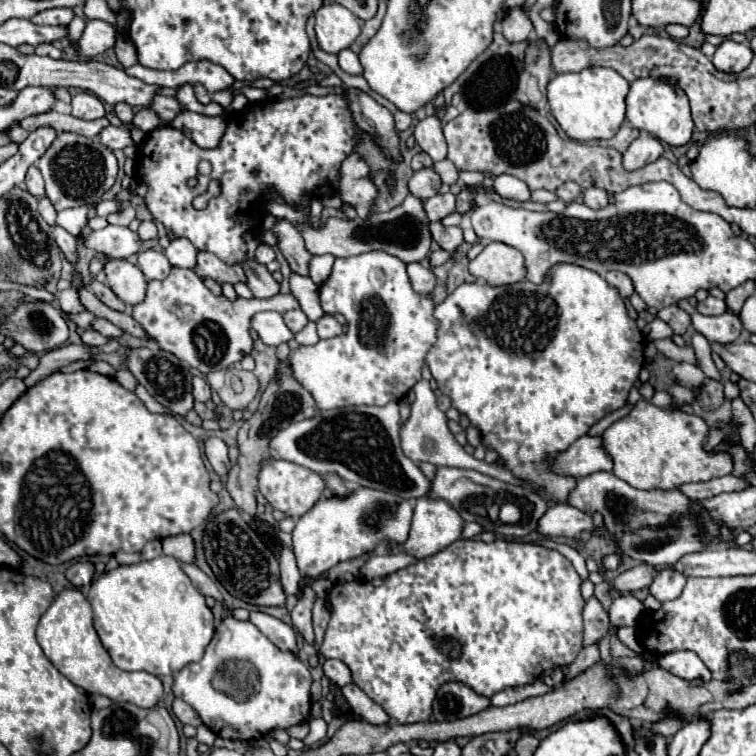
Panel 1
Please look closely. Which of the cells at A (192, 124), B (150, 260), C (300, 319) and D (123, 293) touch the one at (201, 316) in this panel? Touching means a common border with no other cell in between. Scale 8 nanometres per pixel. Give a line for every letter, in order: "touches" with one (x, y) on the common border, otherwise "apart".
A: apart
B: touches (161, 279)
C: touches (290, 309)
D: touches (143, 298)

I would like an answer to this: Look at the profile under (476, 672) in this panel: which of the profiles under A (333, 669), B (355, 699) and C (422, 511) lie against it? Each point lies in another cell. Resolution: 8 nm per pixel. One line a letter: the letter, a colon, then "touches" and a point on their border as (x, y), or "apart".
A: touches (343, 663)
B: touches (371, 698)
C: touches (440, 549)

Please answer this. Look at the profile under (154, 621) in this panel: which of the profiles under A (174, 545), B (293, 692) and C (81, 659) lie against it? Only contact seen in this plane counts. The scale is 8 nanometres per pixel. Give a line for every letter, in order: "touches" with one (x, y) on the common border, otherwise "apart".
A: touches (173, 557)
B: touches (203, 654)
C: touches (107, 650)

